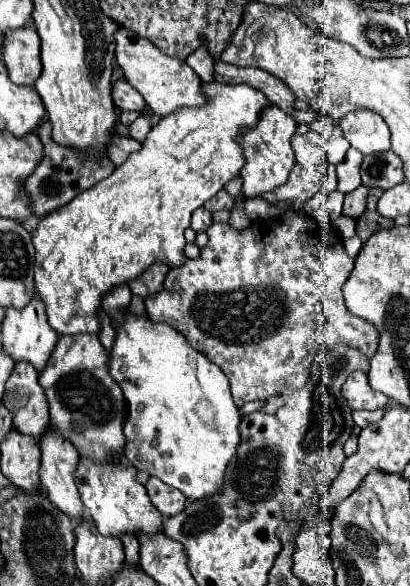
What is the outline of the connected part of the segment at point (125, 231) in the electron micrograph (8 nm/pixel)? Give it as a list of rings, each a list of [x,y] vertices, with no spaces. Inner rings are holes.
[[[203,84],[209,96],[209,104],[203,108],[181,108],[175,114],[159,120],[147,134],[143,148],[133,152],[131,158],[115,168],[115,172],[95,184],[93,188],[75,196],[63,208],[47,214],[39,220],[33,232],[35,256],[35,290],[45,304],[49,326],[59,334],[97,334],[101,330],[99,310],[101,298],[119,284],[137,280],[151,264],[167,264],[169,268],[181,268],[187,262],[185,256],[185,228],[191,224],[191,212],[213,198],[225,182],[235,178],[241,170],[243,150],[235,142],[243,128],[251,128],[261,110],[271,102],[267,96],[247,84]]]

